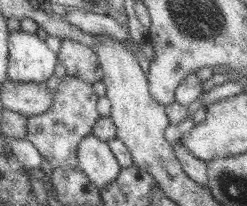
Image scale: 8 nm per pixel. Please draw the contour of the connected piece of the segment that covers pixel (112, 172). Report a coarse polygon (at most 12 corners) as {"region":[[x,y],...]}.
{"region":[[88,135],[77,151],[79,168],[102,189],[122,173],[110,145]]}

